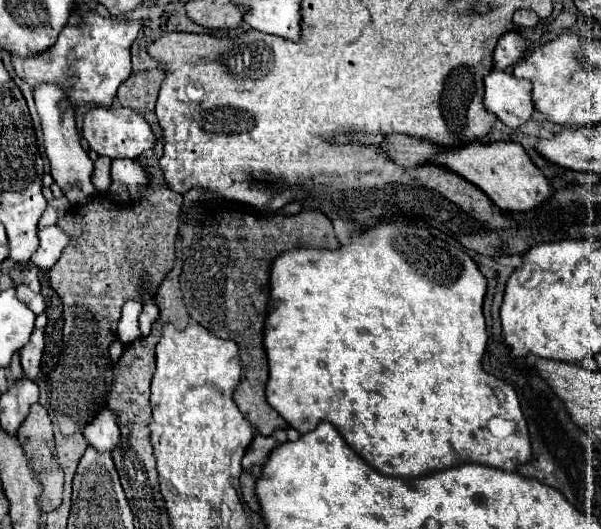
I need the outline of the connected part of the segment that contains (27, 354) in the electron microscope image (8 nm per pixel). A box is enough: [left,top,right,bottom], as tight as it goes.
[19,328,45,380]

